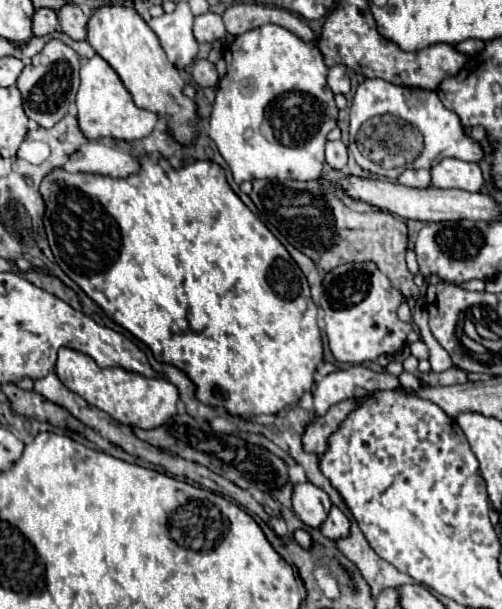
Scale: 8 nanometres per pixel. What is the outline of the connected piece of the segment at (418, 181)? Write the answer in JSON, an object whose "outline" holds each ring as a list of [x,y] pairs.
{"outline":[[[406,170],[398,178],[398,182],[404,186],[410,186],[410,188],[430,188],[432,176],[430,176],[430,170]]]}

